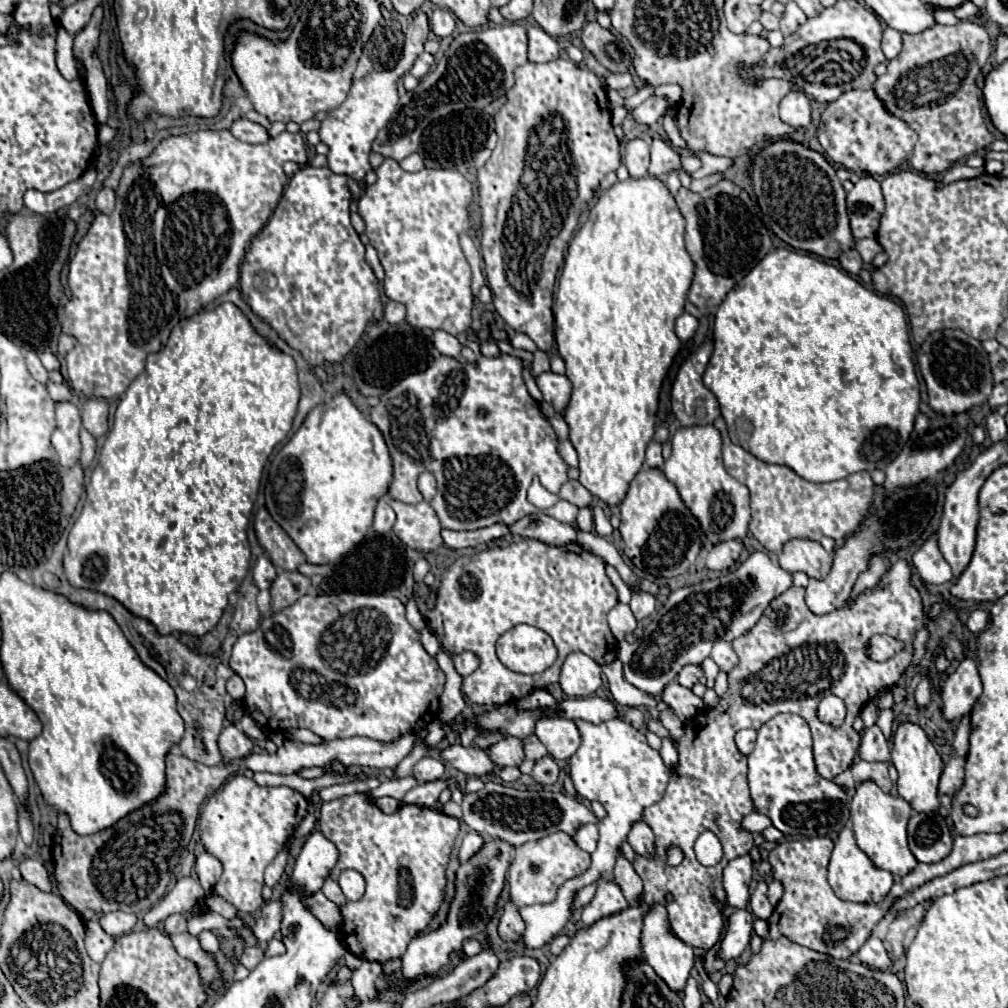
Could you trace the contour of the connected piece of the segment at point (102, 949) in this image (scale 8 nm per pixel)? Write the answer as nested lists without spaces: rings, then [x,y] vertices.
[[[98,920],[86,922],[86,950],[94,962],[102,962],[104,956],[110,952],[112,944],[114,944],[114,938],[102,930]]]

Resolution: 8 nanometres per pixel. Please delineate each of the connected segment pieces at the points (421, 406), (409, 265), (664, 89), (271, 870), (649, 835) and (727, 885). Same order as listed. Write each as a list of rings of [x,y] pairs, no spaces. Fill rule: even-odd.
[[[510,354],[494,358],[482,356],[474,364],[438,356],[426,370],[408,374],[392,386],[370,410],[370,420],[384,434],[394,462],[394,480],[388,490],[390,498],[420,504],[422,494],[416,488],[416,478],[420,472],[432,470],[438,482],[438,494],[430,500],[430,506],[436,510],[442,528],[448,530],[478,530],[498,522],[512,526],[522,516],[538,512],[538,508],[526,500],[526,490],[534,474],[540,476],[542,486],[552,494],[558,494],[560,486],[568,480],[568,466],[556,452],[558,438],[540,412],[540,404],[528,394],[522,380],[522,360]]]
[[[386,158],[376,168],[378,180],[368,186],[358,202],[358,212],[366,222],[366,236],[370,244],[376,248],[380,264],[386,272],[384,278],[384,294],[390,300],[396,300],[406,306],[406,322],[416,328],[430,330],[446,330],[454,336],[466,332],[472,324],[472,272],[470,264],[464,258],[464,252],[458,242],[460,232],[470,232],[470,216],[468,204],[472,200],[472,184],[456,170],[422,170],[422,172],[406,172],[392,158]]]
[[[664,84],[664,86],[656,86],[654,94],[658,96],[666,96],[672,104],[672,108],[678,108],[680,106],[680,100],[682,100],[682,86],[678,84]]]
[[[282,850],[266,868],[266,874],[264,874],[264,880],[266,880],[266,886],[276,886],[284,874],[284,868],[288,864],[288,850]]]
[[[644,820],[634,822],[632,828],[630,828],[630,834],[628,834],[628,844],[634,848],[636,854],[650,856],[654,852],[654,832],[652,832],[652,828]]]
[[[748,854],[728,862],[728,868],[724,868],[724,890],[730,906],[746,908],[750,898],[748,894],[750,880],[752,880],[752,860]]]

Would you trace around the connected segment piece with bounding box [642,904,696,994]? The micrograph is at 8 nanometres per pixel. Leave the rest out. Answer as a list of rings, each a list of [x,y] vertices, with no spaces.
[[[658,904],[652,906],[652,910],[648,912],[648,916],[644,916],[644,930],[642,930],[642,952],[646,954],[646,962],[654,968],[654,972],[666,982],[666,986],[674,992],[684,994],[684,986],[686,980],[692,974],[694,962],[696,962],[696,954],[694,948],[688,948],[686,944],[680,944],[680,940],[676,940],[676,936],[672,936],[672,932],[668,932],[668,916],[664,912],[664,908],[660,908]]]

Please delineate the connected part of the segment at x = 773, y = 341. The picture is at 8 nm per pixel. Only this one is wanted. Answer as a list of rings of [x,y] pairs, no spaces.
[[[778,248],[764,260],[760,260],[760,264],[756,264],[754,270],[748,272],[748,276],[740,284],[736,284],[736,288],[732,288],[732,292],[728,292],[728,296],[720,304],[714,320],[714,352],[704,372],[704,384],[716,394],[730,432],[730,440],[734,444],[746,448],[756,458],[768,464],[784,464],[810,482],[834,482],[862,470],[886,470],[886,466],[902,452],[904,444],[908,442],[920,406],[920,382],[916,378],[916,368],[912,362],[912,346],[904,310],[894,300],[864,288],[842,268],[826,264],[816,256],[786,248]]]

